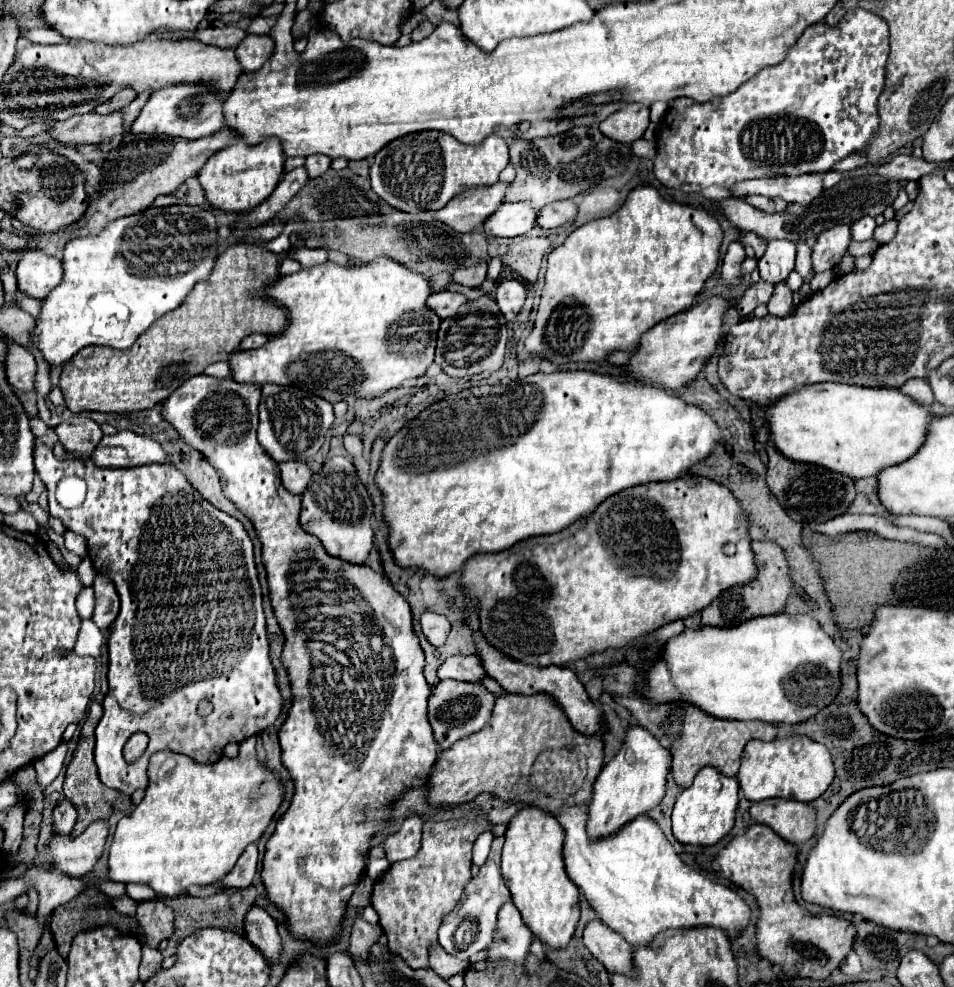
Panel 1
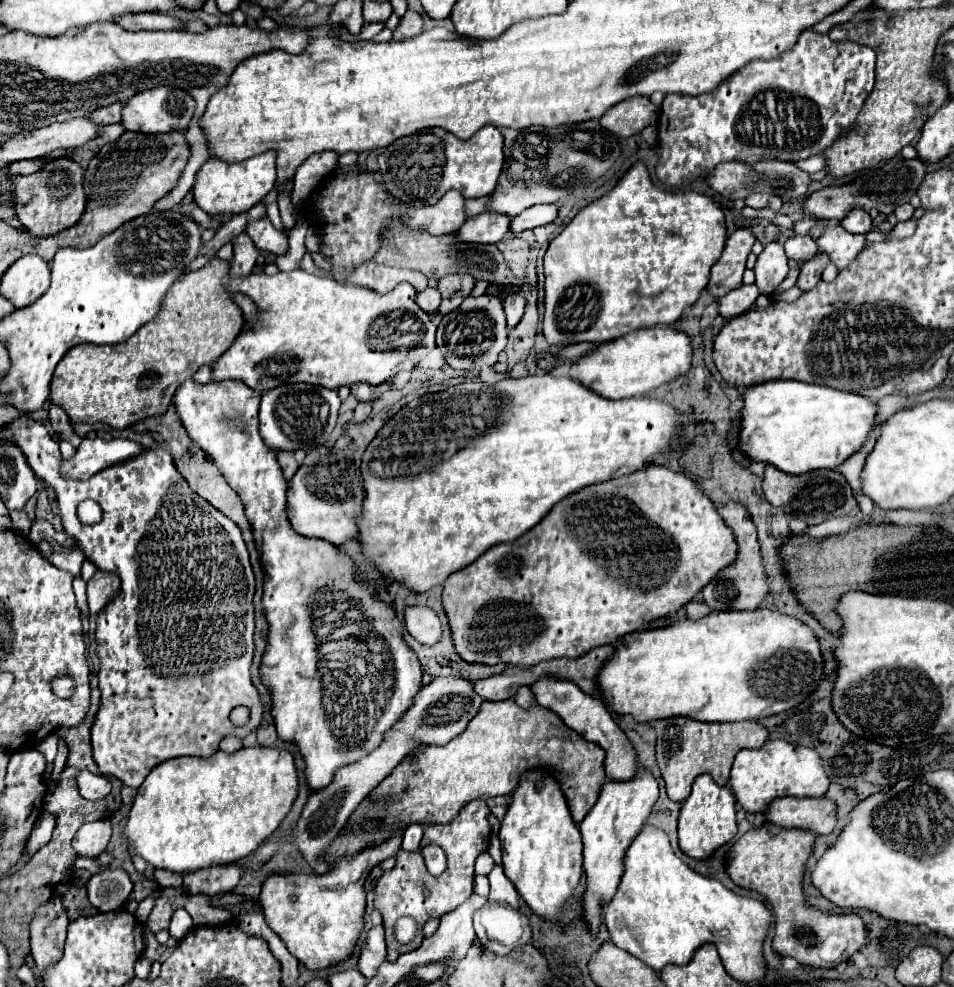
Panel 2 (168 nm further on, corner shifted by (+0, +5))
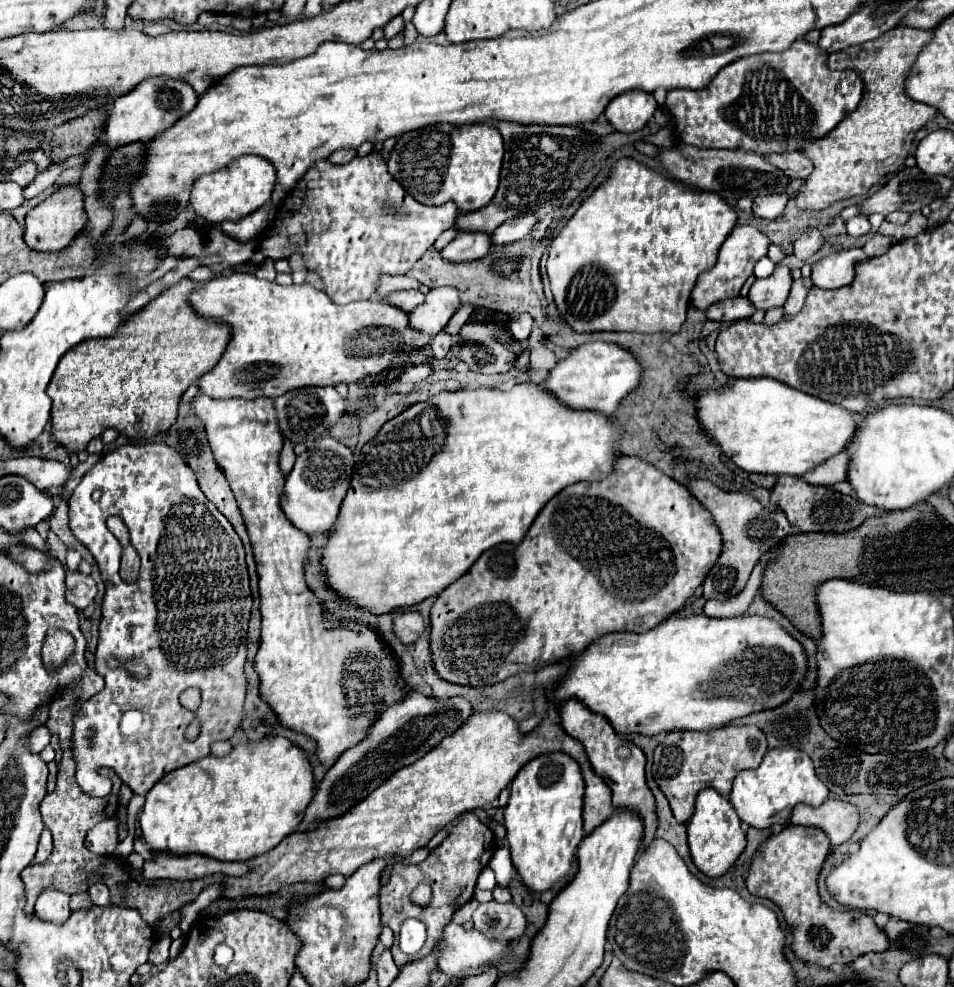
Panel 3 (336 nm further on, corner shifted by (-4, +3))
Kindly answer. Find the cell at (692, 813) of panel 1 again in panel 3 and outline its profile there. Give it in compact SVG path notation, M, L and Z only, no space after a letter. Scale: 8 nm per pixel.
M706 787L698 793L696 811L686 827L688 827L688 847L692 853L692 861L708 877L724 875L746 847L746 835L744 835L746 827L742 825L740 817L736 817L730 799L722 797L712 787Z

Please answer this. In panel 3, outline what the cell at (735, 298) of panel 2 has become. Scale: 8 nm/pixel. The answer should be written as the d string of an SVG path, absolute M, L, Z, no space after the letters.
M736 297L728 301L718 301L716 305L710 305L706 311L706 317L712 321L724 321L732 323L738 319L748 319L756 311L754 303L748 297Z

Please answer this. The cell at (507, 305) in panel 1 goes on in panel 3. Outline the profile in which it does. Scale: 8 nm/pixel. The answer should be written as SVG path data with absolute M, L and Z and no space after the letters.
M518 313L516 317L512 317L510 325L508 325L512 337L516 341L524 341L530 335L530 331L532 331L532 323L534 323L534 319L532 319L530 313Z

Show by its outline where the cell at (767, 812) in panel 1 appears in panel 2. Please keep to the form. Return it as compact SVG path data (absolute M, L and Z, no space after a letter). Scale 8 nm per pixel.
M782 797L764 815L778 827L810 829L818 835L830 835L836 827L836 803L826 797Z

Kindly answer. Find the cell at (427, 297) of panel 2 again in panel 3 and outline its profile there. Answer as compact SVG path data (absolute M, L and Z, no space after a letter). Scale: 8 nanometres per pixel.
M398 291L398 293L388 295L384 301L404 309L406 313L410 313L412 309L416 309L418 305L424 303L424 293L420 293L420 291Z

